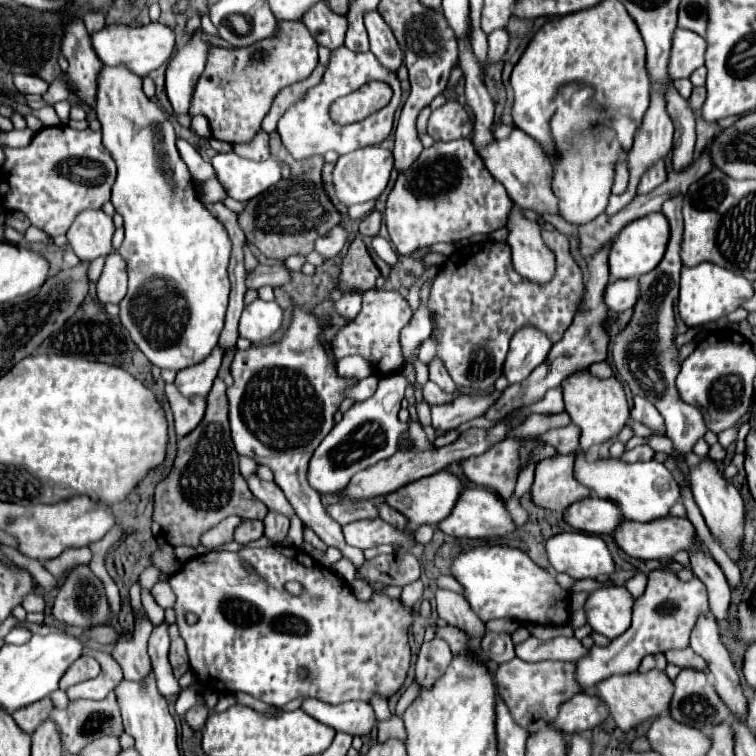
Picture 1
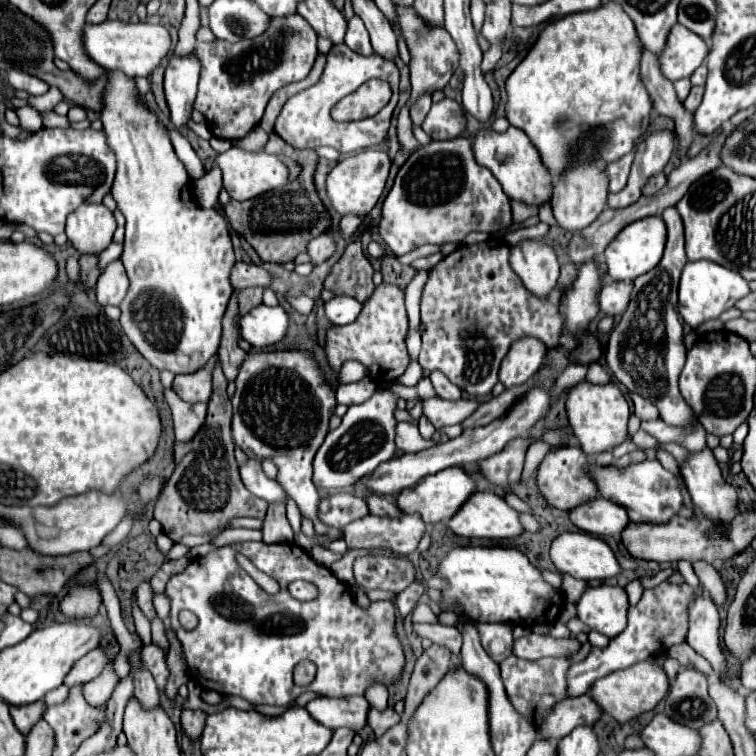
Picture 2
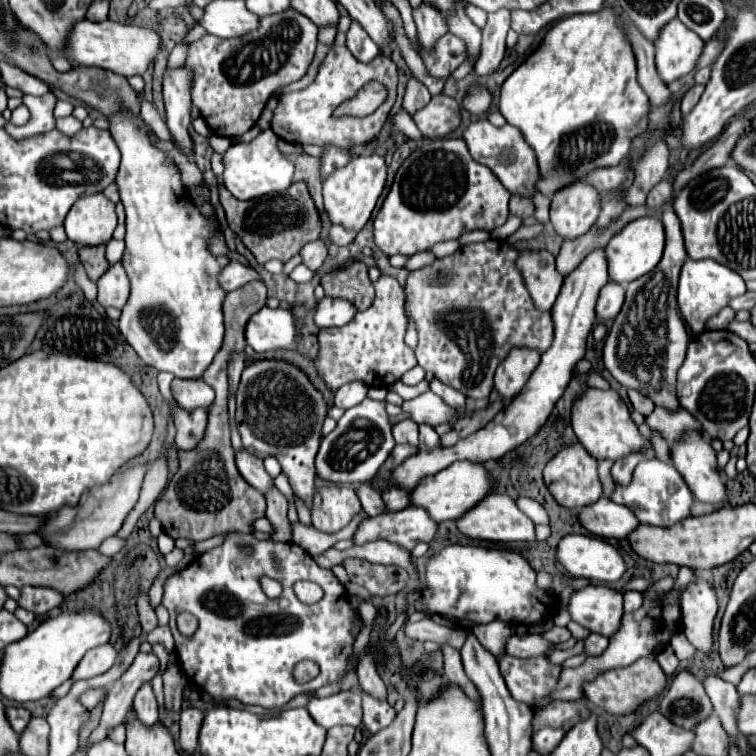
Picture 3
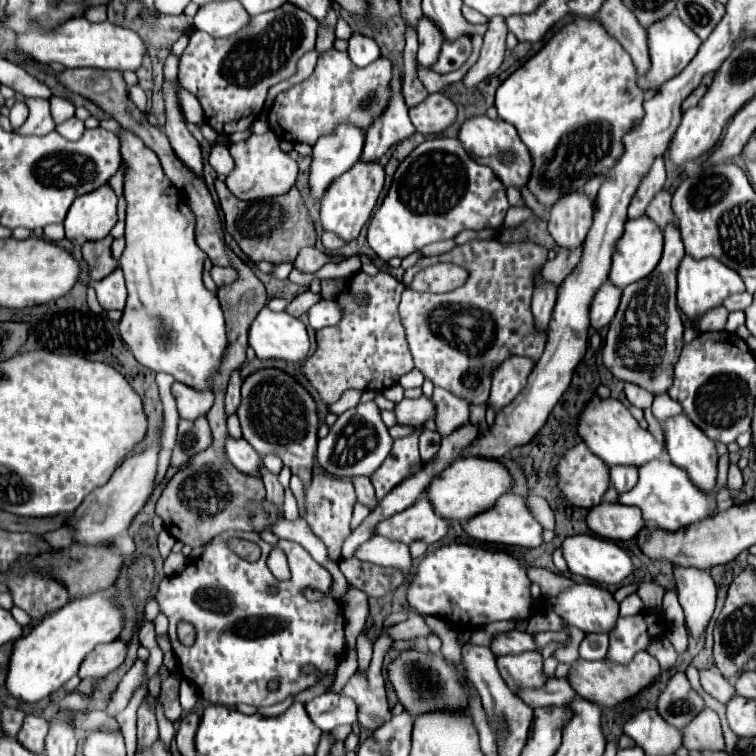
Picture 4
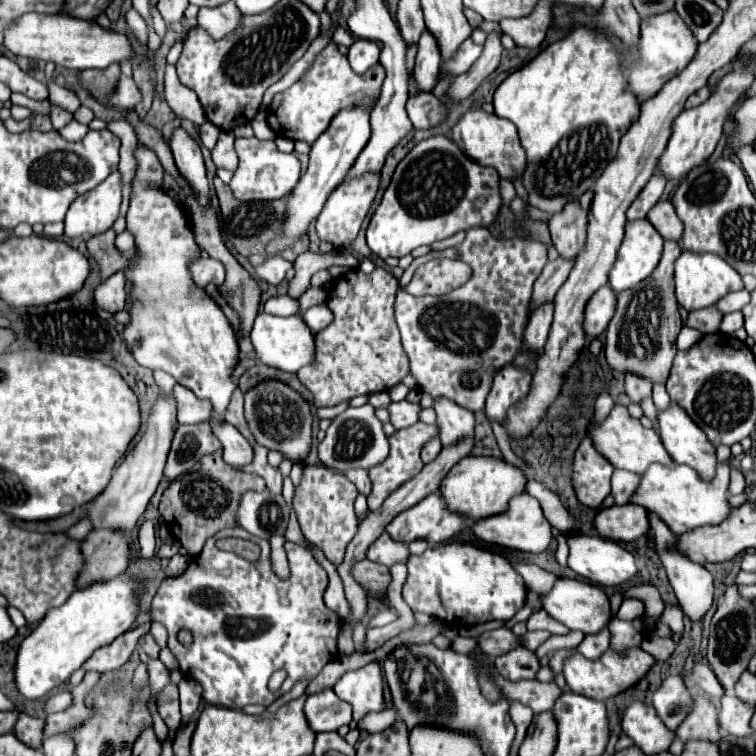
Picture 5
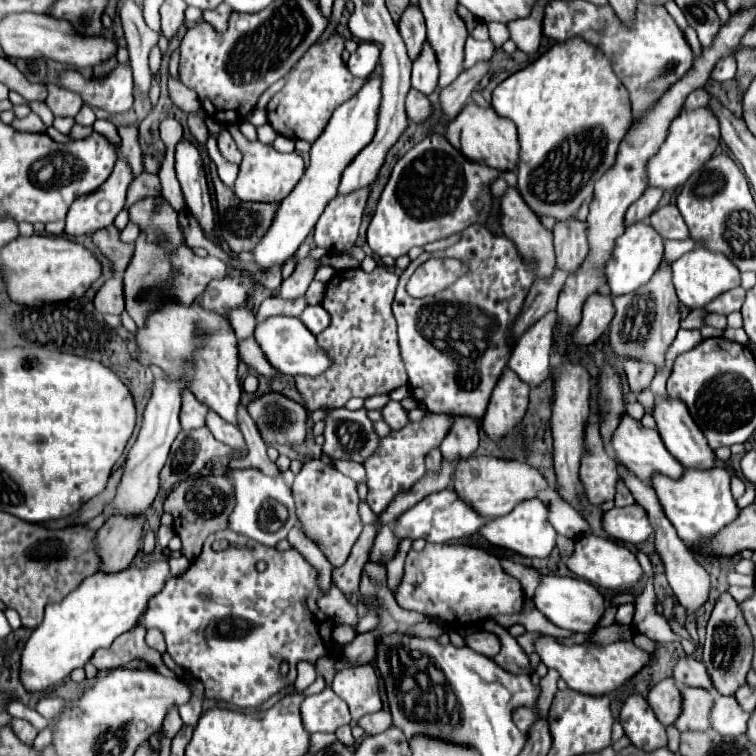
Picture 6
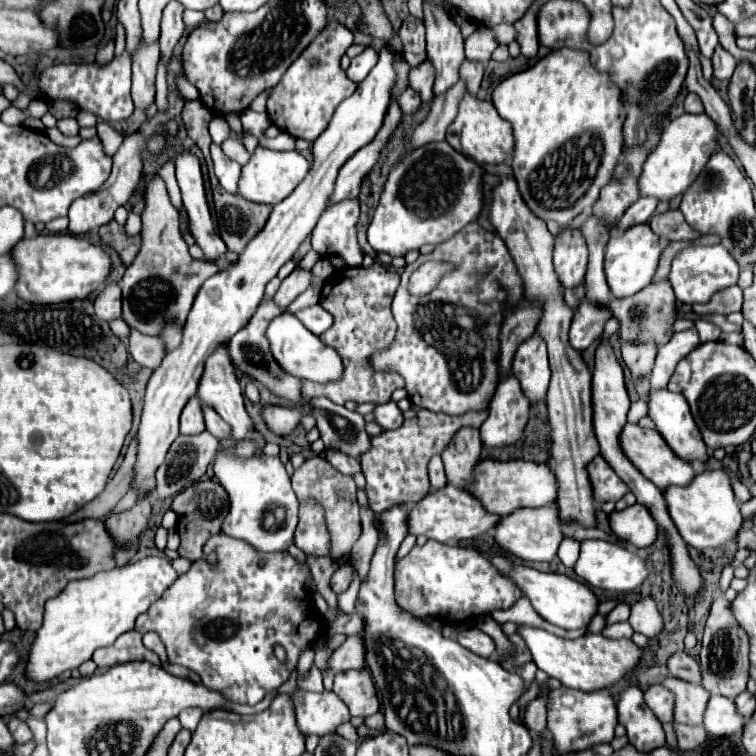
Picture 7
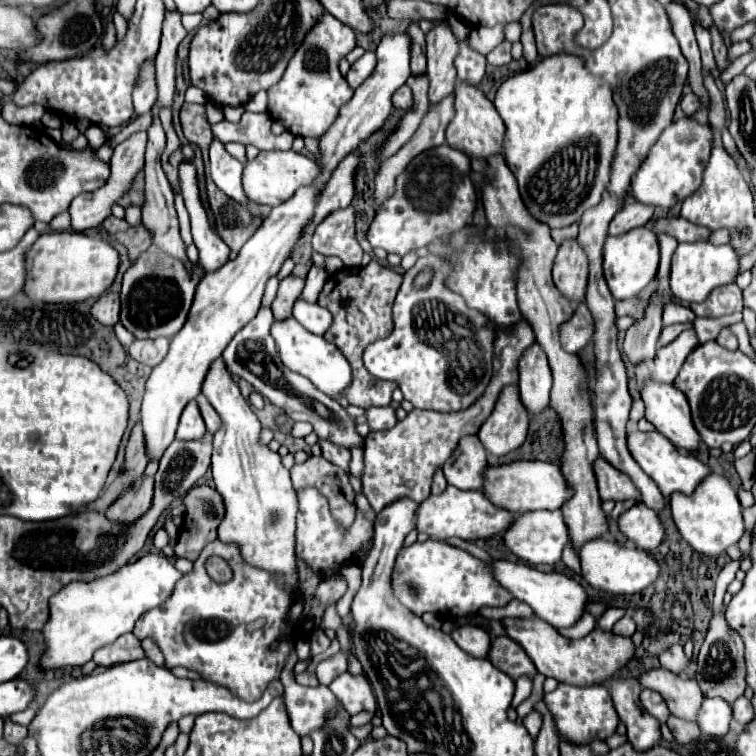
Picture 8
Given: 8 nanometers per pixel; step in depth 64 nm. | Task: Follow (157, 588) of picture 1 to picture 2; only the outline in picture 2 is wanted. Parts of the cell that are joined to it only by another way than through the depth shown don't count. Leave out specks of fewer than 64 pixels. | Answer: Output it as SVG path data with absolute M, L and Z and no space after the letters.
M154 592L154 608L156 608L160 618L168 616L168 612L170 612L170 598L166 596L166 592L160 592L160 594Z

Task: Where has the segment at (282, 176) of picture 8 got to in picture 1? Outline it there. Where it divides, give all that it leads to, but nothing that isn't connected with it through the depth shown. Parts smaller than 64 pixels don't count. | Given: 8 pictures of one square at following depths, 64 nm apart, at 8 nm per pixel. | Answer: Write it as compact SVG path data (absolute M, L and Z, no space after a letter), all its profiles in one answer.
M228 152L216 154L212 158L212 166L218 182L228 192L228 196L240 202L252 200L282 178L280 166L272 158L266 162L252 162L240 158L234 152Z

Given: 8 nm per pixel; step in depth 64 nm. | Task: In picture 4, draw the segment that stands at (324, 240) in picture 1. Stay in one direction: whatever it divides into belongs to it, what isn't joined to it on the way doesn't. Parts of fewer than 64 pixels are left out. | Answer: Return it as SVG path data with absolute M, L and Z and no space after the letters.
M310 246L310 248L304 248L304 252L298 254L296 262L294 262L294 268L302 270L302 272L316 272L320 270L324 264L328 264L332 258L326 256L322 250Z

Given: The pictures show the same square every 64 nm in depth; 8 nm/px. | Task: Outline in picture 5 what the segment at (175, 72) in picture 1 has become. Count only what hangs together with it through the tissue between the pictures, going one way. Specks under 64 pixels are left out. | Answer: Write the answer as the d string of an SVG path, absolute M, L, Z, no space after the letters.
M176 128L170 138L170 148L176 166L180 168L180 174L186 176L186 180L192 182L192 186L196 188L196 196L200 196L200 200L210 200L200 144L194 138L190 138L184 128Z

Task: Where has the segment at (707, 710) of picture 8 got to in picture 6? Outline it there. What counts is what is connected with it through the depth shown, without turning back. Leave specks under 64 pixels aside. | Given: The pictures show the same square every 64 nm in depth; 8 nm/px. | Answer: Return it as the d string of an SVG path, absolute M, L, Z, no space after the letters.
M718 696L710 714L712 728L722 736L738 736L746 732L750 714L740 708L734 696Z

